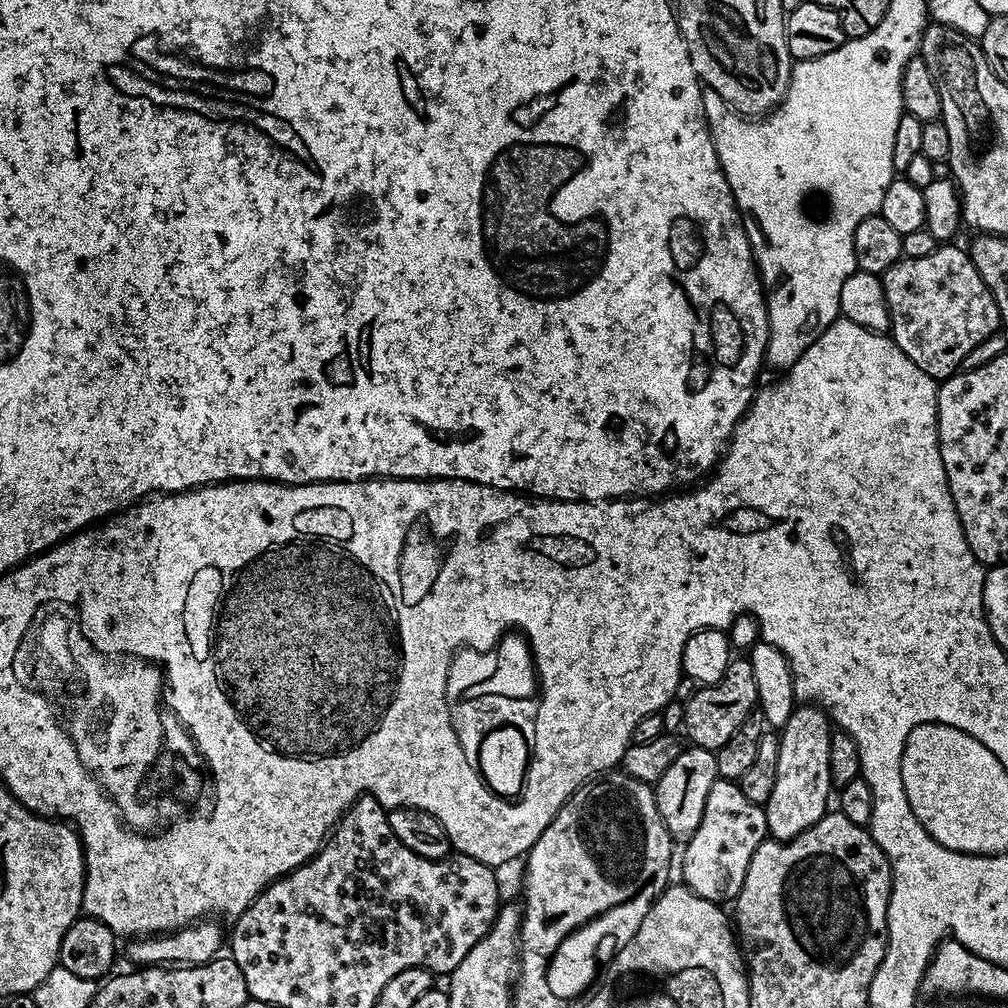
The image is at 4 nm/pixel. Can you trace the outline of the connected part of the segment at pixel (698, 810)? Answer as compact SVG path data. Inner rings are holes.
M688 746L678 754L678 758L674 758L670 770L666 770L654 785L658 814L673 841L686 842L696 833L698 822L702 822L702 810L706 810L706 794L710 794L710 786L714 786L717 779L715 751Z

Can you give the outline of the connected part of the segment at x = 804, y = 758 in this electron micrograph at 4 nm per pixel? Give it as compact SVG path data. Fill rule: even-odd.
M798 706L790 714L786 726L779 733L778 778L774 794L763 805L768 823L768 836L773 840L793 840L829 811L828 791L834 785L830 778L830 742L833 725L825 709L819 706Z

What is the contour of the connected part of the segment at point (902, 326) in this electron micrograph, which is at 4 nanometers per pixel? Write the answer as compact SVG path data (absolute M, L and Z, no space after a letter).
M948 242L943 246L938 246L934 250L934 254L926 254L926 258L910 258L909 256L904 256L897 260L894 266L890 266L882 273L884 297L886 298L886 306L888 307L888 322L892 340L898 346L898 350L902 350L902 354L906 354L906 358L910 358L910 362L914 362L914 366L918 366L918 370L926 370L926 374L930 374L938 382L943 382L949 376L953 375L963 365L966 354L970 354L970 350L974 350L974 346L978 346L978 342L990 338L1001 327L998 306L994 302L994 298L990 294L986 282L982 282L982 278L974 266L971 255L965 249L963 252L962 249L955 248L954 245L955 243Z

